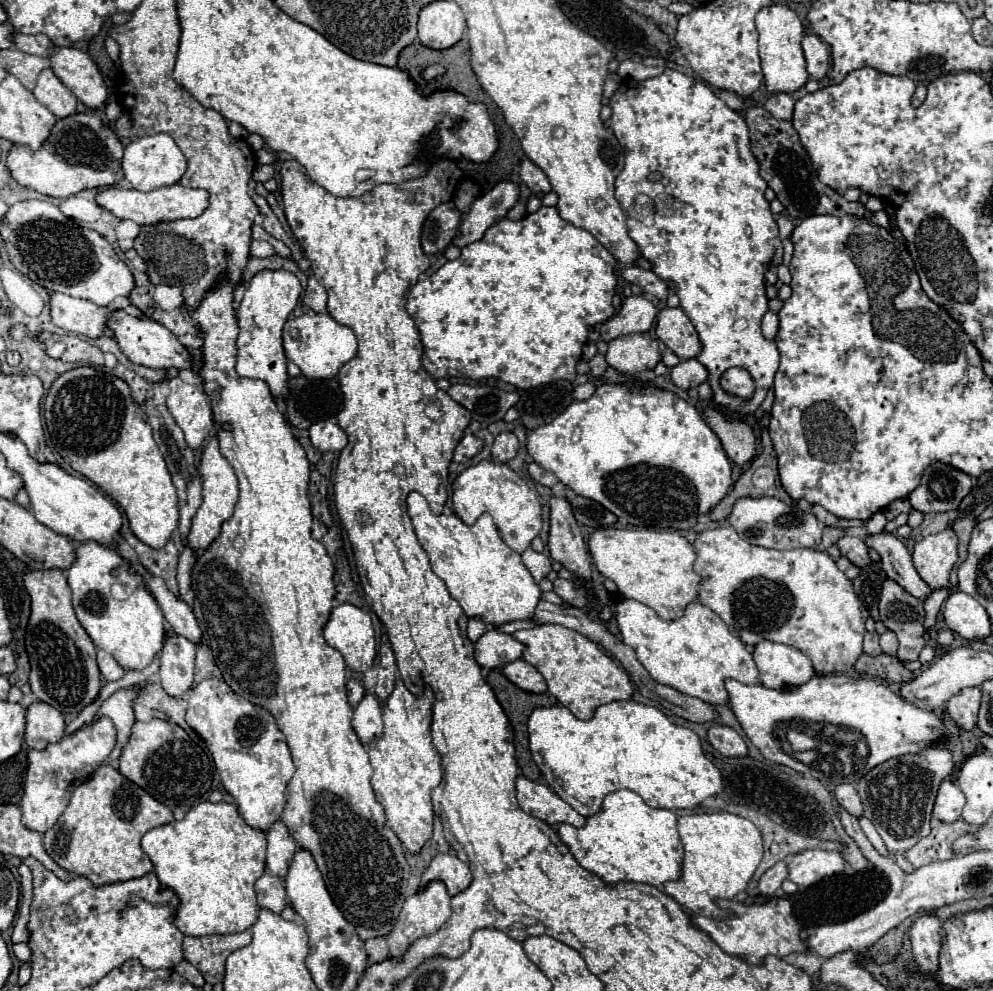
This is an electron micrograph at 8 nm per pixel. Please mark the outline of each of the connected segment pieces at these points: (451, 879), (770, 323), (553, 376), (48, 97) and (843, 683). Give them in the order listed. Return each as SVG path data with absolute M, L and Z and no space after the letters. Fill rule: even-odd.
M436 854L420 878L418 892L422 892L434 880L442 880L448 888L448 894L456 896L458 892L468 888L468 884L472 882L472 874L470 874L468 866L464 862L460 862L456 856Z
M766 312L766 316L762 318L762 334L764 334L768 340L772 340L772 338L776 336L778 328L780 328L778 316L776 316L774 312Z
M542 206L540 210L536 210L534 214L526 214L518 222L502 218L500 222L496 222L494 226L490 226L486 230L482 240L462 248L462 254L456 260L446 262L436 274L418 280L412 286L412 290L408 294L406 310L414 318L418 330L420 330L420 338L422 338L422 344L424 344L422 366L426 368L426 372L434 380L440 380L440 378L470 378L470 380L498 378L498 380L510 382L510 384L514 384L516 388L522 388L522 390L532 390L532 388L538 388L538 386L548 384L552 380L574 380L576 378L576 364L582 358L582 346L588 340L590 324L600 324L600 322L608 320L608 316L612 316L612 312L614 312L612 298L617 285L613 271L615 263L615 258L588 230L576 228L576 226L568 224L566 220L562 220L560 214L558 214L558 208Z
M46 68L40 72L34 88L36 100L52 110L58 118L70 116L76 110L76 96L60 82L60 78L54 74L52 68Z
M842 674L814 676L802 686L794 688L780 688L770 690L762 684L746 686L736 680L726 680L726 690L730 694L730 706L750 738L750 742L760 750L760 754L776 764L784 764L796 772L816 776L820 780L828 780L826 774L814 770L790 758L790 754L782 752L780 740L774 736L774 730L780 722L788 720L814 720L814 722L828 722L834 726L846 726L860 732L868 742L868 752L872 758L872 768L898 756L914 754L914 744L936 744L944 736L944 722L932 710L922 710L898 694L894 694L886 684L871 677L846 677ZM824 776L824 778L822 778Z

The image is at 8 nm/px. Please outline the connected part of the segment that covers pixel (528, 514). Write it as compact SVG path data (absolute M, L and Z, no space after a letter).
M484 460L466 468L452 484L452 504L456 516L460 516L460 520L464 520L468 526L472 526L484 512L488 512L494 518L494 524L506 546L518 554L526 552L542 530L542 508L536 492L506 464Z

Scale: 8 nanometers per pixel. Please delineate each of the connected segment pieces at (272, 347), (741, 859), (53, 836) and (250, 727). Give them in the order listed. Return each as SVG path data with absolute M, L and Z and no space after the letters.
M264 270L258 272L242 298L242 304L236 312L238 320L238 358L236 372L242 378L258 378L264 380L272 392L272 398L288 398L288 370L286 370L286 354L282 348L282 328L298 304L302 286L300 280L286 270Z
M718 812L688 814L678 818L678 834L684 846L682 878L676 882L666 882L664 892L694 916L706 916L712 920L732 916L728 910L720 908L716 900L730 900L738 892L746 890L764 854L760 830L742 816Z
M100 766L90 780L74 790L68 808L44 834L44 848L60 868L88 878L94 886L124 882L154 870L154 864L142 852L140 840L152 828L170 824L172 820L170 808L126 780L116 768Z
M206 678L186 696L186 722L204 738L208 750L212 752L224 790L234 796L240 816L248 826L268 830L270 824L282 816L286 784L296 770L284 734L276 726L276 718L266 708L232 692L222 678Z

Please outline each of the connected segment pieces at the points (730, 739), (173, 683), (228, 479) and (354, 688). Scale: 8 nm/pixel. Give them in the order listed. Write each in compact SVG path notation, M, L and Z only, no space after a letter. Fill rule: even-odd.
M714 724L708 730L708 742L714 750L718 750L724 756L746 756L744 738L730 726Z
M182 636L164 640L160 656L160 684L172 698L182 698L194 682L196 646Z
M214 434L208 442L208 446L202 452L202 460L200 460L200 478L202 478L202 504L196 512L196 516L192 518L192 528L188 534L188 548L194 550L194 556L200 556L204 550L208 550L212 546L212 542L216 540L216 536L220 536L220 524L224 520L228 520L228 516L232 516L236 500L238 500L238 480L236 480L236 472L234 468L228 464L228 460L224 460L224 456L220 454L220 446L218 446L218 436Z
M348 680L346 690L348 690L348 702L350 702L352 708L356 708L356 706L360 704L360 700L366 696L364 686L362 686L358 680Z

